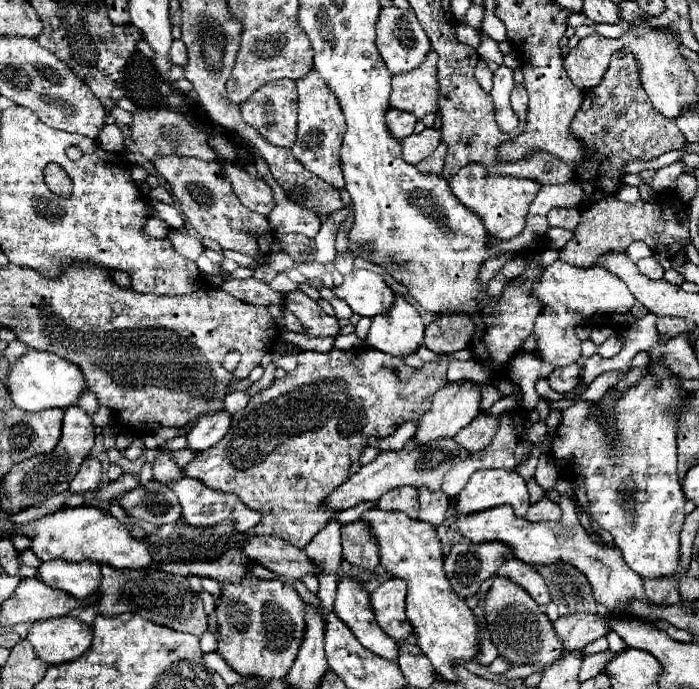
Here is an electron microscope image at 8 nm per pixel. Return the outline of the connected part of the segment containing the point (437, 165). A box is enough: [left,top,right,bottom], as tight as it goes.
[417,141,447,175]

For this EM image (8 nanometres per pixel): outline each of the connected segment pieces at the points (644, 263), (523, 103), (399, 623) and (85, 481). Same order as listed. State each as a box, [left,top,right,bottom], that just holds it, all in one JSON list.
[[637,257,663,279],[511,83,527,119],[371,577,413,641],[69,457,101,493]]

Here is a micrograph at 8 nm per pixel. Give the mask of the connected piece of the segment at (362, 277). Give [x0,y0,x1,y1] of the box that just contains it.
[333,269,393,317]

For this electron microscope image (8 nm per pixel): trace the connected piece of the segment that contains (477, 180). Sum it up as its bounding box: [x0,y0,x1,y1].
[449,163,541,241]

